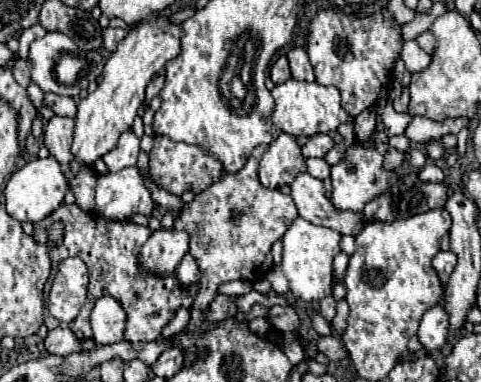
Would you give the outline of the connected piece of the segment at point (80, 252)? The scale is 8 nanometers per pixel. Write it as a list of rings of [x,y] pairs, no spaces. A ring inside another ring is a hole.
[[[62,204],[58,210],[54,210],[48,218],[42,222],[34,224],[36,234],[34,238],[40,244],[48,244],[50,256],[52,256],[52,268],[56,268],[56,262],[62,262],[64,258],[78,256],[86,262],[88,272],[90,272],[90,286],[88,286],[88,300],[82,306],[80,314],[70,322],[70,330],[80,338],[88,340],[92,338],[92,328],[90,328],[90,312],[94,308],[94,302],[102,296],[114,296],[116,300],[122,302],[122,306],[128,312],[128,322],[126,322],[126,332],[124,338],[128,342],[150,342],[160,338],[162,328],[174,318],[176,310],[180,306],[190,308],[194,296],[186,294],[182,290],[182,284],[176,280],[176,276],[154,276],[154,274],[142,274],[138,270],[138,252],[142,244],[148,240],[152,230],[148,226],[138,226],[134,222],[112,222],[112,220],[102,220],[102,216],[94,212],[84,212],[76,204]],[[54,222],[64,224],[64,236],[60,244],[50,244],[48,230]]]

